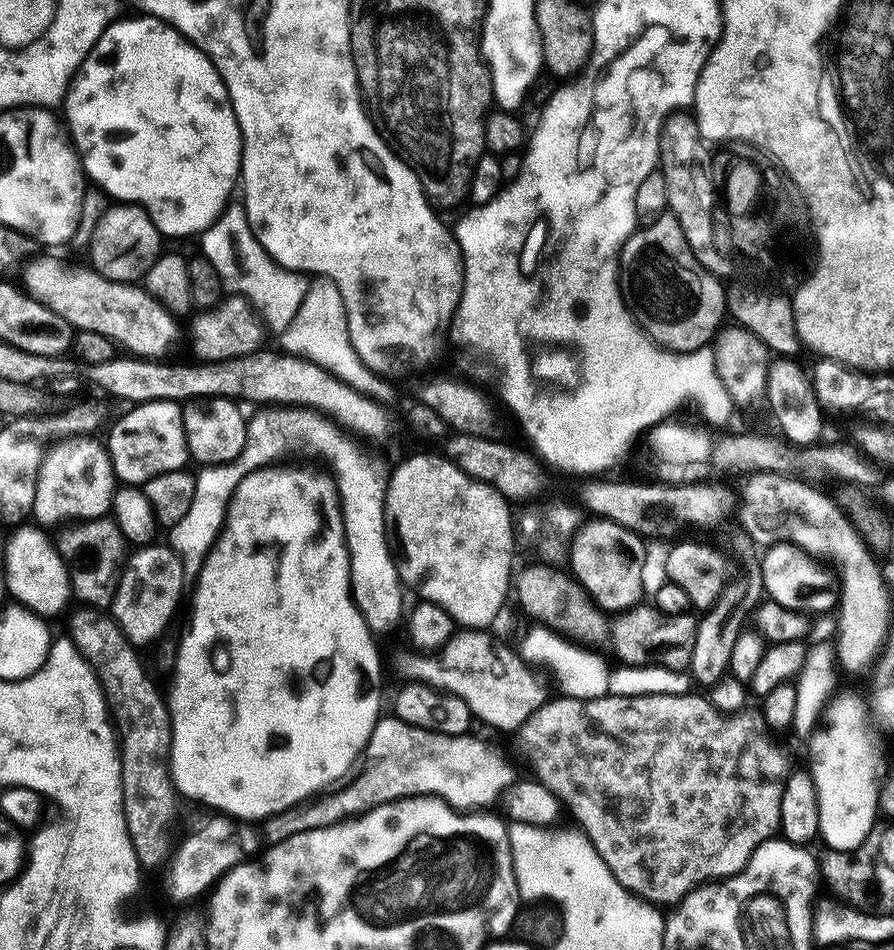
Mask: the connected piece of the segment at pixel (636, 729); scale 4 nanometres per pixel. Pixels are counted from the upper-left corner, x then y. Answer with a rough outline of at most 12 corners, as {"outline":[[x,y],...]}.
{"outline":[[557,695],[515,733],[624,888],[780,832],[763,711]]}

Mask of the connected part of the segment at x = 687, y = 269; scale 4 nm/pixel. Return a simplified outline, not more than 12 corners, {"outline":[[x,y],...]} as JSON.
{"outline":[[672,212],[620,251],[624,305],[669,352],[711,345],[725,285]]}

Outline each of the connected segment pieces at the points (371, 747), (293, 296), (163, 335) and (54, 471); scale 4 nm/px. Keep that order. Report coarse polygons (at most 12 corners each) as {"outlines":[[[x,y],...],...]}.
{"outlines":[[[394,714],[360,773],[269,816],[277,844],[407,796],[487,809],[514,773],[472,735]],[[229,203],[199,251],[225,289],[282,333],[309,277],[266,254],[243,203]],[[39,256],[22,287],[73,329],[161,357],[177,321],[136,284]],[[88,434],[44,453],[32,516],[40,526],[98,520],[118,481]]]}

